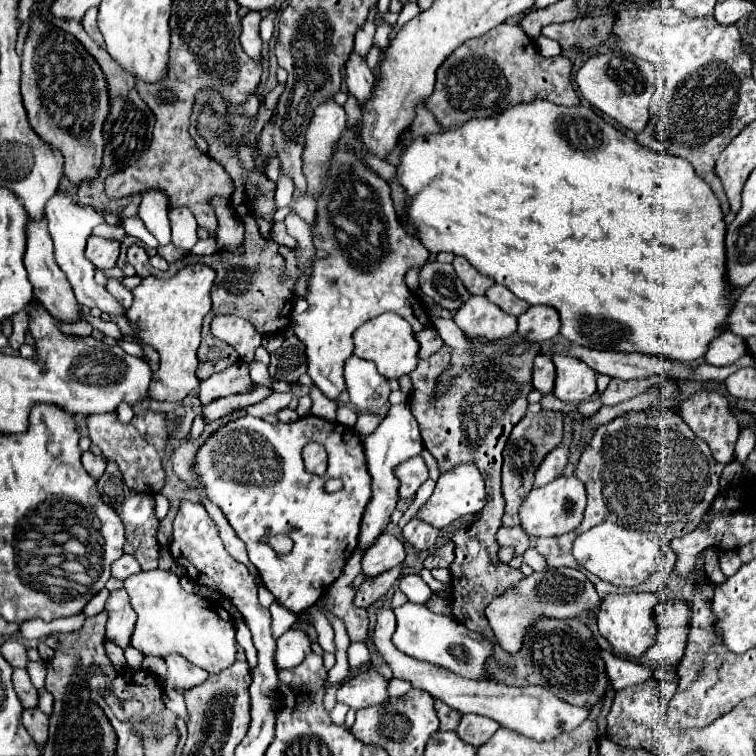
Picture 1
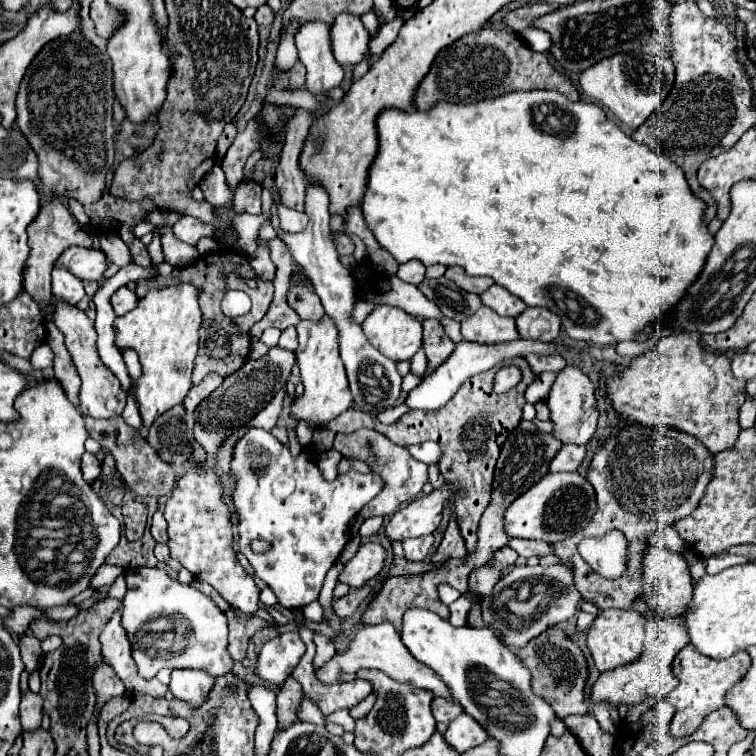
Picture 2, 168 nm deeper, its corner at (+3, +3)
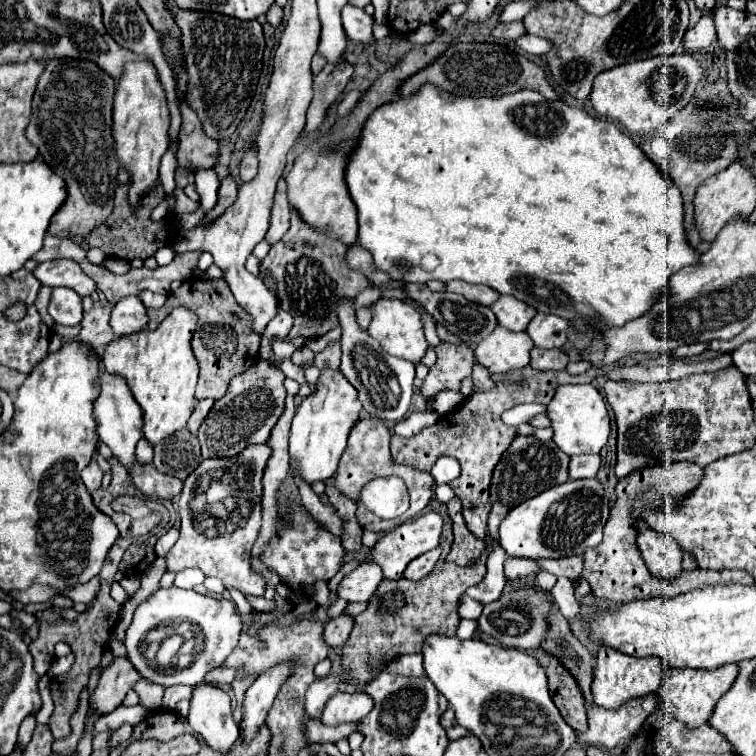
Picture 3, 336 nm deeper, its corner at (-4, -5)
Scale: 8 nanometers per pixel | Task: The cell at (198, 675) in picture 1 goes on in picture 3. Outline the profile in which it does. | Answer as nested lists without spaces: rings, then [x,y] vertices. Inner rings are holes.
[[[202,682],[194,688],[188,722],[196,734],[200,734],[204,742],[220,754],[232,750],[238,738],[238,726],[232,720],[230,696],[212,684]]]

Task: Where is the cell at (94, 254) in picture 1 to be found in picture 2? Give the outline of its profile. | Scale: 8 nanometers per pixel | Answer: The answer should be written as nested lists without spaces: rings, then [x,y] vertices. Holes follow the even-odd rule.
[[[71,246],[57,258],[57,262],[65,264],[81,280],[99,280],[105,274],[105,266],[109,266],[109,260],[101,248],[85,246]]]

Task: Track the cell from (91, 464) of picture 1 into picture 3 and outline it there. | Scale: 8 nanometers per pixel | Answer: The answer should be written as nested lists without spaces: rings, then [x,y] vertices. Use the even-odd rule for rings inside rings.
[[[96,458],[88,464],[88,468],[82,470],[82,482],[88,488],[88,492],[94,492],[94,490],[100,488],[100,484],[102,484],[102,470],[98,468]]]

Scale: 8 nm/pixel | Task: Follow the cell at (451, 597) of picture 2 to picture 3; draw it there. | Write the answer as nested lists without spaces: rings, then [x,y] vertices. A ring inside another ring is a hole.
[[[466,594],[460,600],[460,618],[468,618],[468,620],[476,620],[478,614],[482,612],[484,604],[482,602],[474,602],[472,598],[468,598]]]

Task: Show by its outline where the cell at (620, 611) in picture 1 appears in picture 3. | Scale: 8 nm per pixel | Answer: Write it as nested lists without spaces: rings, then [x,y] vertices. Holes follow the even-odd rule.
[[[600,646],[596,652],[596,666],[594,666],[594,682],[592,682],[592,694],[594,704],[602,708],[616,710],[624,702],[632,698],[642,698],[648,694],[654,694],[662,680],[662,666],[658,658],[632,658],[626,654],[620,654],[616,650]]]

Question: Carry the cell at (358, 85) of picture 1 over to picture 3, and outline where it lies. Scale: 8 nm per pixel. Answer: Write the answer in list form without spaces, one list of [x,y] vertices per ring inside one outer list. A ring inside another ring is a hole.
[[[346,4],[342,8],[342,26],[346,30],[346,36],[354,44],[368,44],[368,42],[374,40],[374,36],[372,36],[372,16],[368,16],[362,8]]]

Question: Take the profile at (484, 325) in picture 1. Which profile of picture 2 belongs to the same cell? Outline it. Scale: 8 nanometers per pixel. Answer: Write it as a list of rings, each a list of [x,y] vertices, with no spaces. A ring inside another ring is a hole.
[[[481,306],[477,314],[471,314],[469,318],[465,318],[465,322],[461,322],[461,334],[465,340],[479,344],[493,344],[519,338],[515,320],[499,316],[487,306]]]

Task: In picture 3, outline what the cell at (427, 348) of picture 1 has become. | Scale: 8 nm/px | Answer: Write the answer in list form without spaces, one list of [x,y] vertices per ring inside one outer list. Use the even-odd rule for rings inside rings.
[[[440,342],[436,346],[438,360],[430,368],[428,376],[420,386],[420,394],[426,400],[432,400],[440,390],[460,390],[464,378],[472,376],[474,366],[474,350],[464,344]]]

